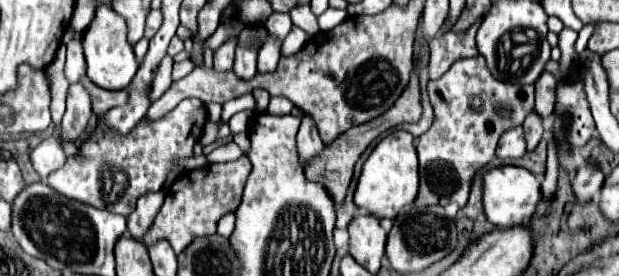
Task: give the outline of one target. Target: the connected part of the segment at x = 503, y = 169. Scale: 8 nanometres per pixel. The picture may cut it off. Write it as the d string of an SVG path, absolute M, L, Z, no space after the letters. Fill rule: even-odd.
M499 166L483 176L483 206L485 216L499 228L513 228L529 222L541 202L541 182L539 178L519 166Z

